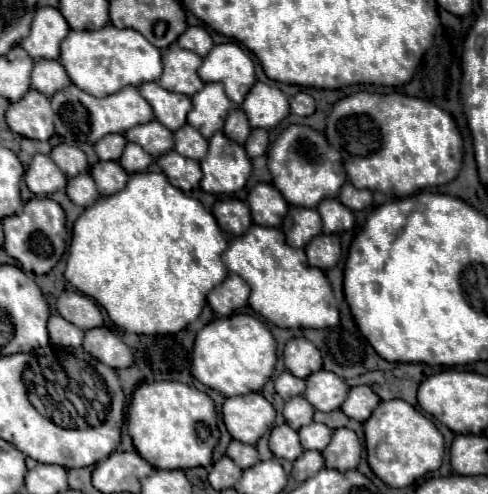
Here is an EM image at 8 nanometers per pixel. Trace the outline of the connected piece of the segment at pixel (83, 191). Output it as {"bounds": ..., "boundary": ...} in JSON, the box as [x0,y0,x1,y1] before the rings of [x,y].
{"bounds":[66,172,100,206],"boundary":[[[84,172],[82,176],[70,178],[66,194],[74,204],[80,204],[80,206],[90,206],[100,198],[100,194],[96,190],[96,184],[94,184],[94,180],[88,172]]]}

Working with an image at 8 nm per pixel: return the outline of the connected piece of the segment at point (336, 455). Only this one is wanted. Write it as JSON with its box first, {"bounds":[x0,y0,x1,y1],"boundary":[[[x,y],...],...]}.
{"bounds":[322,428,362,472],"boundary":[[[338,428],[338,430],[334,430],[330,444],[322,450],[322,456],[324,456],[326,468],[346,472],[346,470],[354,470],[358,466],[360,452],[362,452],[362,444],[360,444],[356,432],[348,430],[348,428]]]}

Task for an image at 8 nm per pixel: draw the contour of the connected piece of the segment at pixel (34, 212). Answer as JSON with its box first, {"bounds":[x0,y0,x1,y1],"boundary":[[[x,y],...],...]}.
{"bounds":[2,198,66,274],"boundary":[[[34,198],[24,204],[24,210],[16,216],[6,216],[2,220],[4,224],[4,250],[8,256],[18,260],[24,272],[34,274],[46,274],[54,268],[54,264],[62,258],[66,248],[66,216],[58,202],[50,198]]]}

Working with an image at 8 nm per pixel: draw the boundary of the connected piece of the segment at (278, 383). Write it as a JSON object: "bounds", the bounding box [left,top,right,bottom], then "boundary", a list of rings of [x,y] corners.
{"bounds":[274,370,306,400],"boundary":[[[284,370],[280,376],[276,376],[274,388],[276,388],[276,392],[278,392],[278,396],[280,396],[282,400],[290,400],[290,398],[294,398],[294,396],[304,394],[306,384],[304,384],[302,378],[296,378],[292,372]]]}

